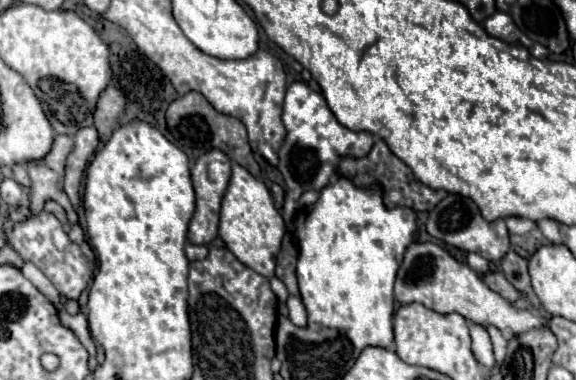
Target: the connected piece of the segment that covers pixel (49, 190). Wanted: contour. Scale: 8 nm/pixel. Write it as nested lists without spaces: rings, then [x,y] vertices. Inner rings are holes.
[[[56,136],[50,152],[44,158],[26,162],[26,170],[28,170],[28,176],[32,180],[32,184],[30,184],[30,210],[32,210],[32,214],[42,212],[46,200],[56,200],[68,212],[70,224],[78,222],[78,214],[62,190],[64,162],[66,162],[66,154],[70,154],[72,146],[74,146],[72,138]]]

